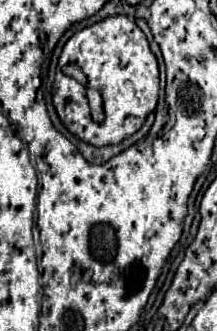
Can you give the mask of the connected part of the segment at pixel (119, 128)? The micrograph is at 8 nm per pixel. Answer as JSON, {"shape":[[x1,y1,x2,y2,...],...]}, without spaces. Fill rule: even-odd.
{"shape":[[110,16,76,32,64,46,56,68,54,106,62,124,92,146,120,144,144,124,158,102,158,62,144,32,128,16],[98,88,104,98,106,120,96,124,90,116,86,90]]}

